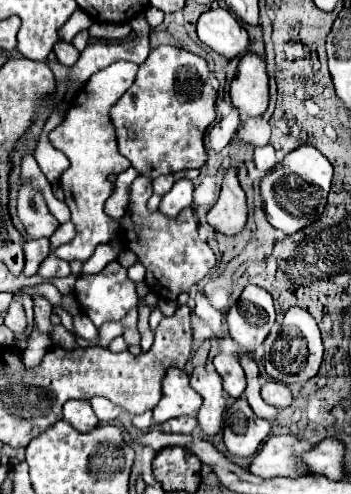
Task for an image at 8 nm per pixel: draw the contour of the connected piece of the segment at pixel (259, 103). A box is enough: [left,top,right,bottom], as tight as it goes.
[231,54,269,124]

